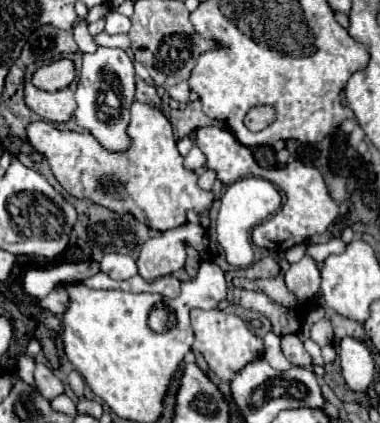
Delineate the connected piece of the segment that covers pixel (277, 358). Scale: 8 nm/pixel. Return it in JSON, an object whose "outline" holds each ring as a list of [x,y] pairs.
{"outline":[[[272,331],[270,333],[266,333],[264,337],[262,337],[262,341],[264,341],[264,359],[274,367],[274,369],[280,369],[280,371],[286,371],[286,369],[290,369],[292,367],[292,363],[284,357],[284,353],[282,353],[282,347],[280,347],[280,337],[278,335],[274,335]]]}

